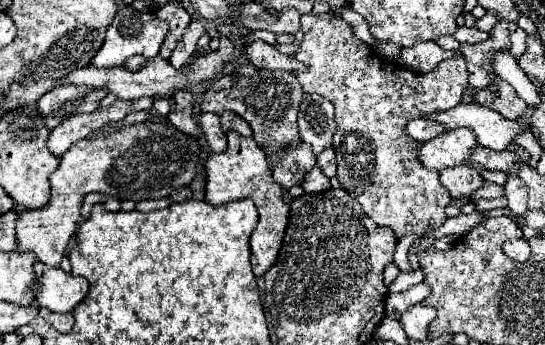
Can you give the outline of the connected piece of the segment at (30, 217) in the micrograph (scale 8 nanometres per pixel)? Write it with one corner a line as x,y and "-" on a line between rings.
138,123
132,127
120,127
112,129
110,133
82,139
74,143
74,147
70,147
70,151
66,151
60,157
58,169
50,175
52,183
50,201
40,209
18,213
16,249
22,253
34,251
38,261
50,267
58,267
64,257
64,249
80,221
80,205
86,193
100,191
100,193
110,193
118,199
132,199
132,201
160,199
166,197
170,189
188,185
200,161
202,161
202,147
198,139
180,133
172,125

